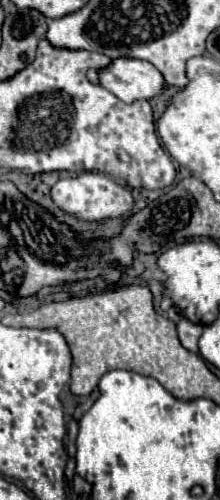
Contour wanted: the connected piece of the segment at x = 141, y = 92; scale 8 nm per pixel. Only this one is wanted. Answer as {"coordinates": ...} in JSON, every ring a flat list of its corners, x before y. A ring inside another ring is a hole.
{"coordinates":[[116,58,98,74,100,84,126,104,132,104,136,100,150,100,162,94,166,86,164,76,156,66,136,58]]}

